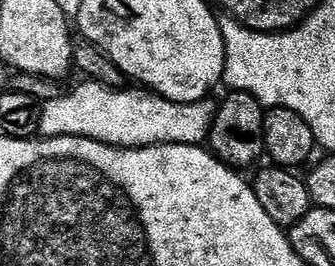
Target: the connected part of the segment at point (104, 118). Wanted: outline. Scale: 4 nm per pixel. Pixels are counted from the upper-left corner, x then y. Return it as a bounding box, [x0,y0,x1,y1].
[40,81,218,147]

